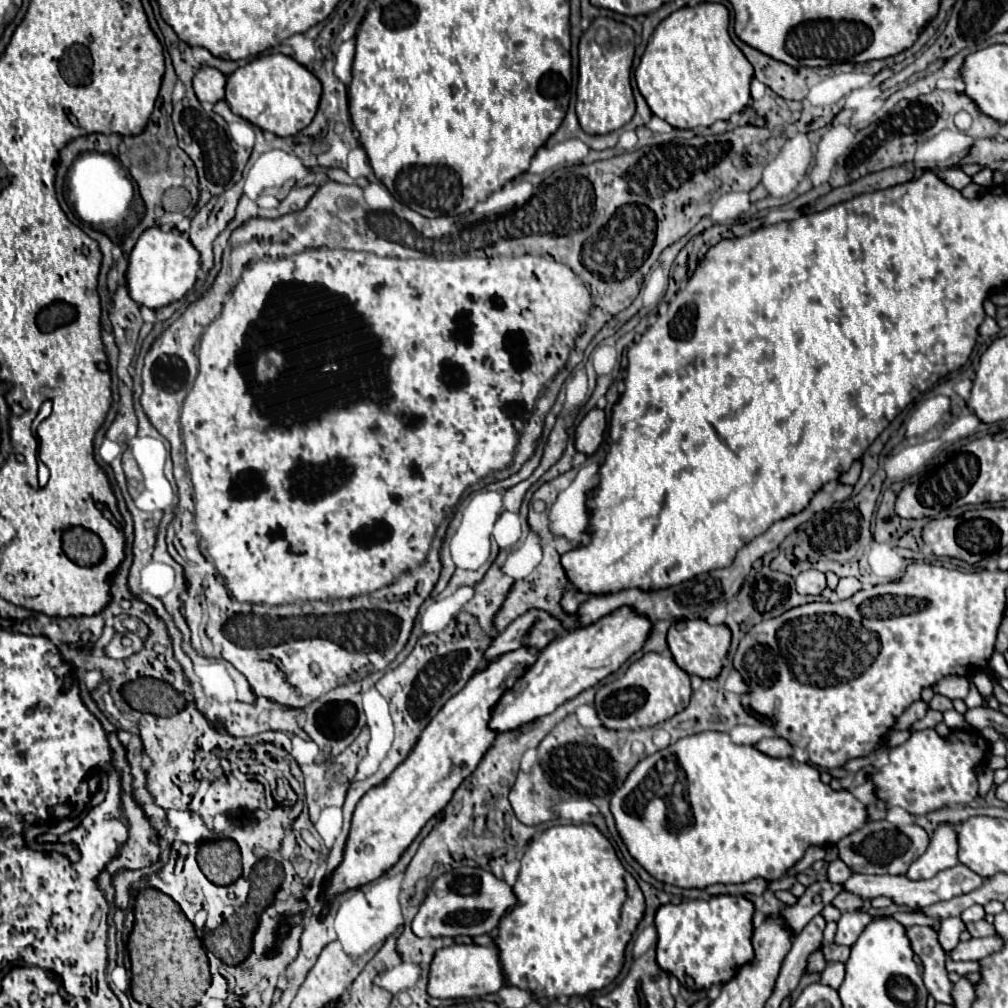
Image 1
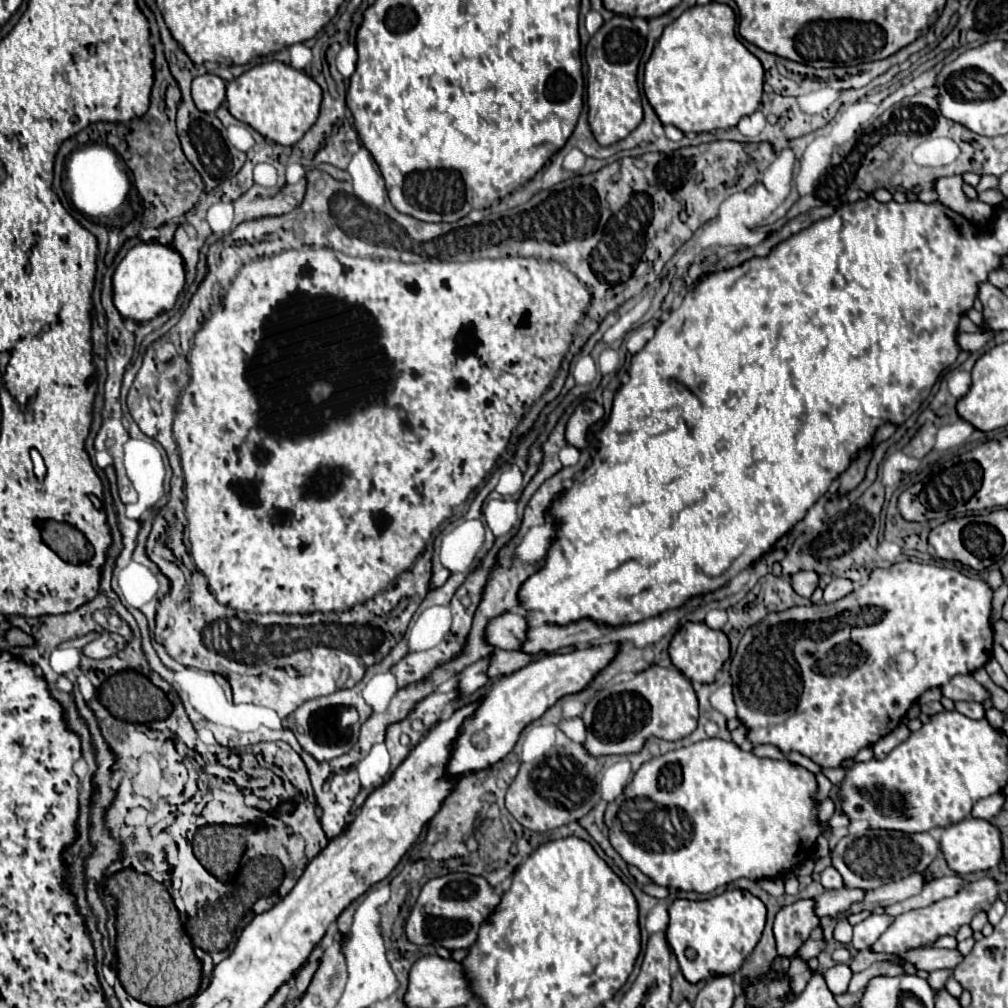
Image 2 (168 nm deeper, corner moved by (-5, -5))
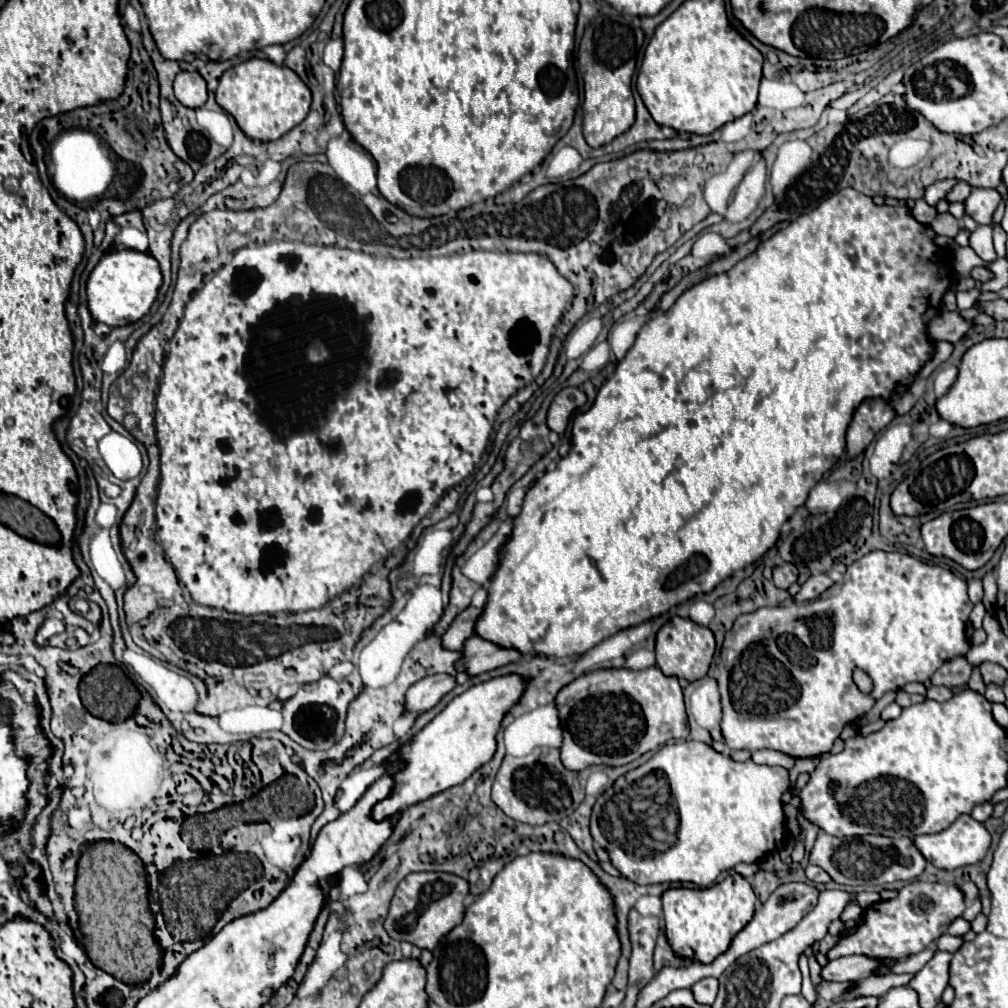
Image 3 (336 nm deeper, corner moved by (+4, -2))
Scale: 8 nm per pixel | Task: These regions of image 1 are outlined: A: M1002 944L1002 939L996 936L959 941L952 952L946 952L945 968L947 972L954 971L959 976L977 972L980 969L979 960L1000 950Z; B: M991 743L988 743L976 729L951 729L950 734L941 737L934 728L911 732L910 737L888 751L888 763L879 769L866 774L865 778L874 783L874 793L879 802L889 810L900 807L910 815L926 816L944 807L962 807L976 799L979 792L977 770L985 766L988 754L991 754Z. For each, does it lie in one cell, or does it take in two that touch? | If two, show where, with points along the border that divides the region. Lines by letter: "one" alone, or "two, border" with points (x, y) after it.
A: two, border (947, 958), (955, 961), (973, 960), (978, 962)
B: one

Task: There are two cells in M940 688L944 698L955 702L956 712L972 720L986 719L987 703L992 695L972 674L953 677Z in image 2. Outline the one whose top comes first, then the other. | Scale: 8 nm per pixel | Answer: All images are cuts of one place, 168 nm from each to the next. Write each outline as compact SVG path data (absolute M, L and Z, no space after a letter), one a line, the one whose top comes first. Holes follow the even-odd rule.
M972 674L958 675L941 686L941 694L944 698L950 698L953 702L980 702L987 704L991 700L991 692L982 684L979 684Z
M955 702L956 712L963 714L967 718L972 718L972 720L982 720L986 719L986 709L987 704L980 702Z

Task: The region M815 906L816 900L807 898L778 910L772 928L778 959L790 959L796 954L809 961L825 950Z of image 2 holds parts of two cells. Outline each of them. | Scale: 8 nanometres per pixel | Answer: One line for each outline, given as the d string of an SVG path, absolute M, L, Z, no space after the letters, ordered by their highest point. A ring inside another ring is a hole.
M807 898L778 910L772 928L778 959L790 959L811 936L820 923L815 906L816 900Z
M816 925L815 930L808 940L803 943L803 946L796 951L796 955L801 955L805 961L811 960L813 957L817 957L826 948L826 942L824 942L822 937L822 929L820 925Z

